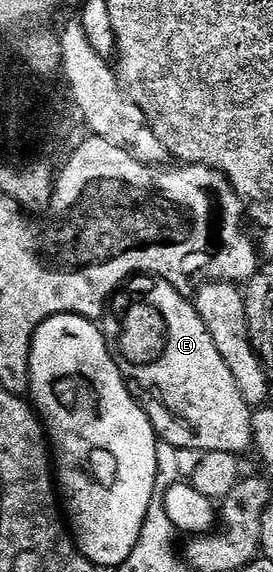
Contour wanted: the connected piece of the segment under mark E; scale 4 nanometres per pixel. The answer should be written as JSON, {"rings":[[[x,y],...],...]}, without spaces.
{"rings":[[[133,276],[111,297],[101,327],[115,355],[115,365],[128,385],[148,392],[173,419],[183,423],[183,428],[160,427],[160,441],[178,450],[188,448],[194,454],[243,454],[252,447],[252,405],[241,398],[225,358],[221,358],[205,322],[201,322],[201,314],[188,297],[156,276]]]}

